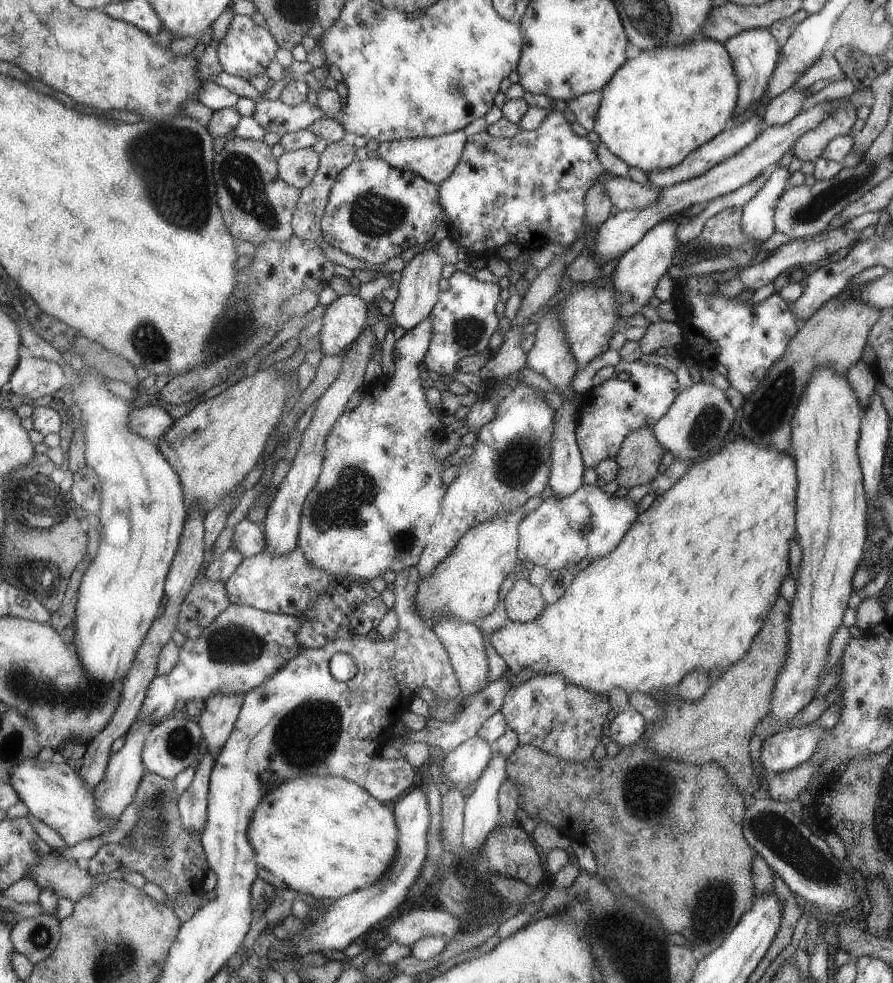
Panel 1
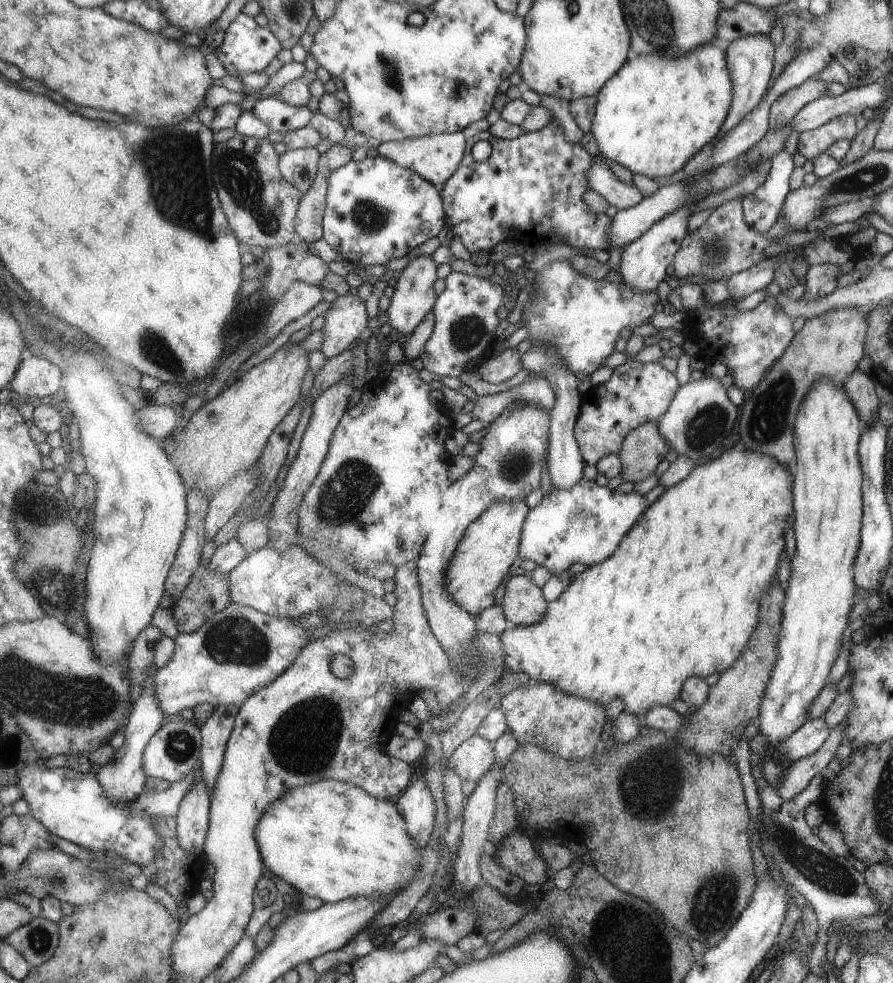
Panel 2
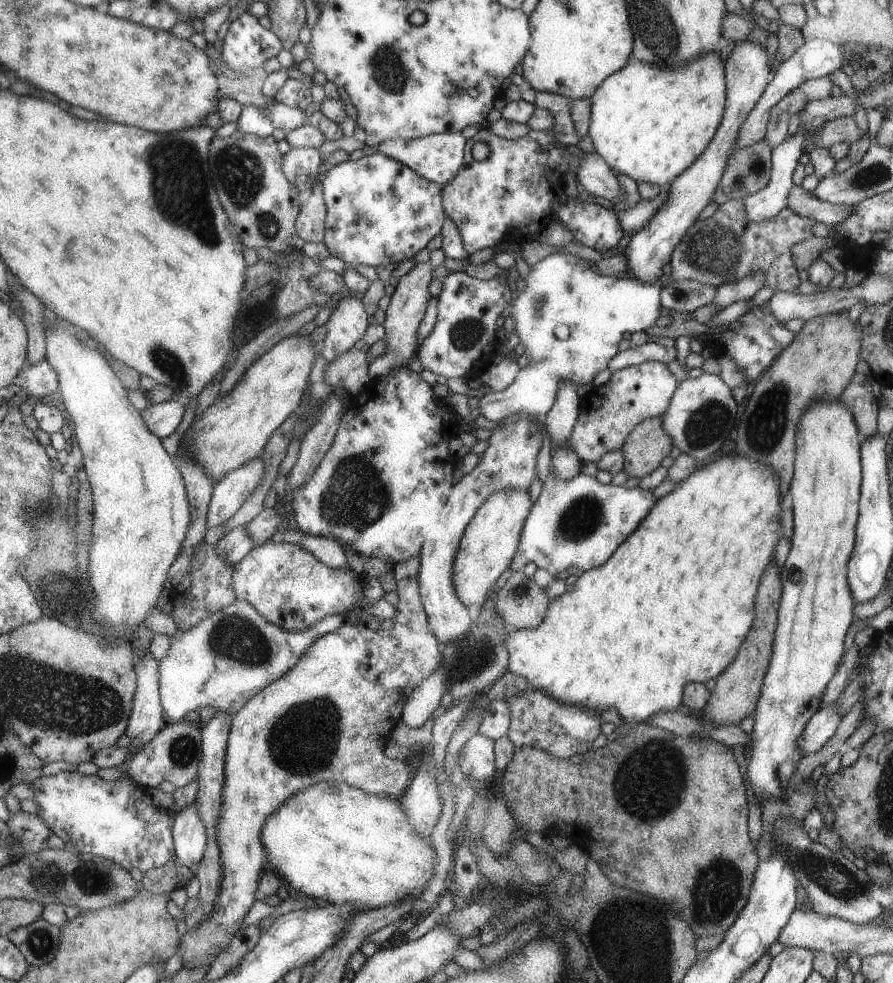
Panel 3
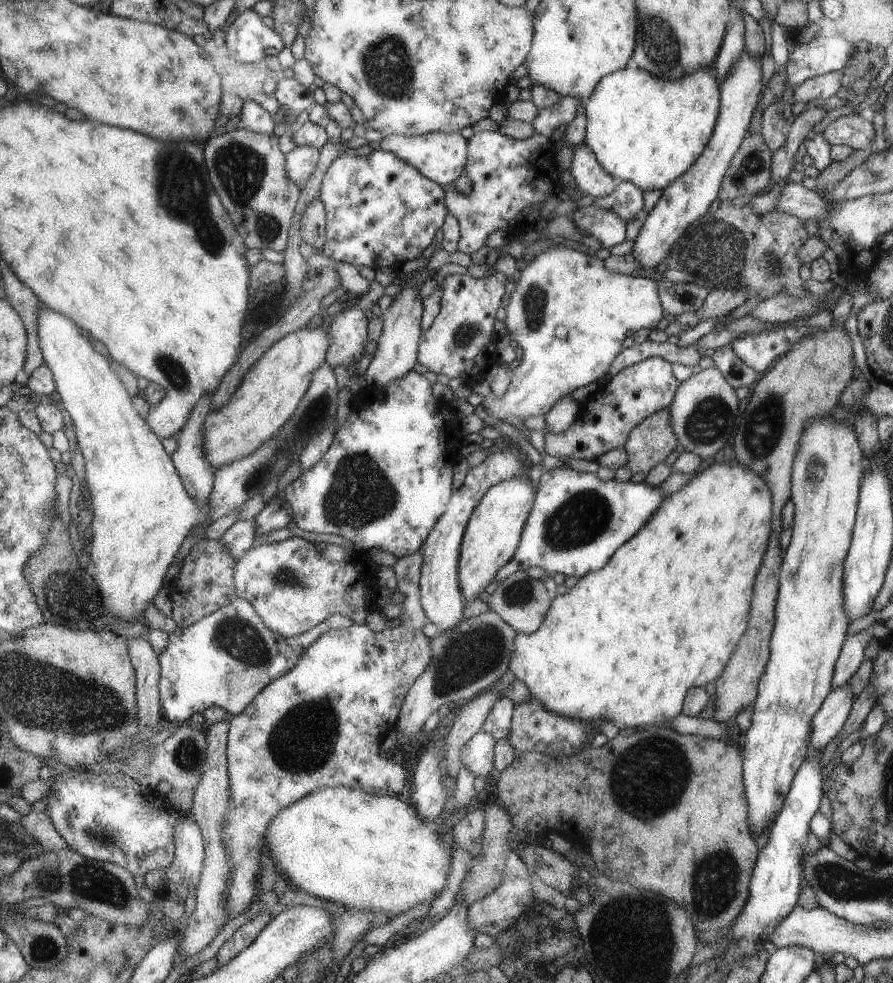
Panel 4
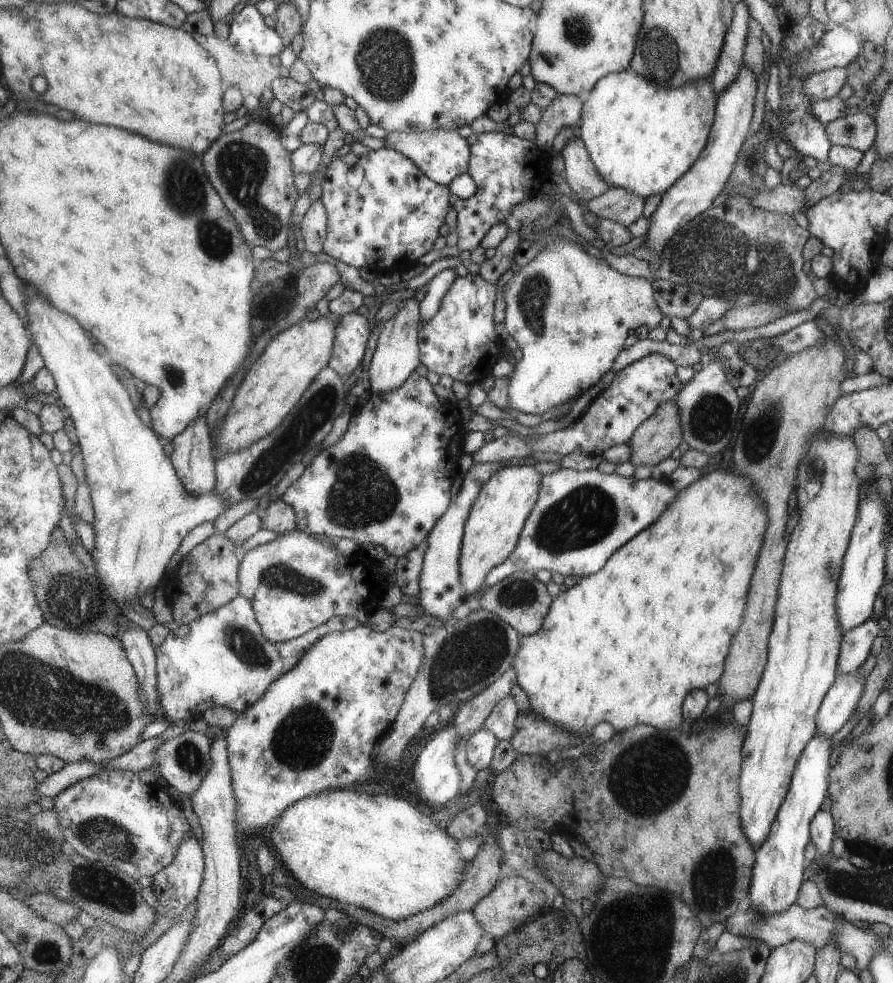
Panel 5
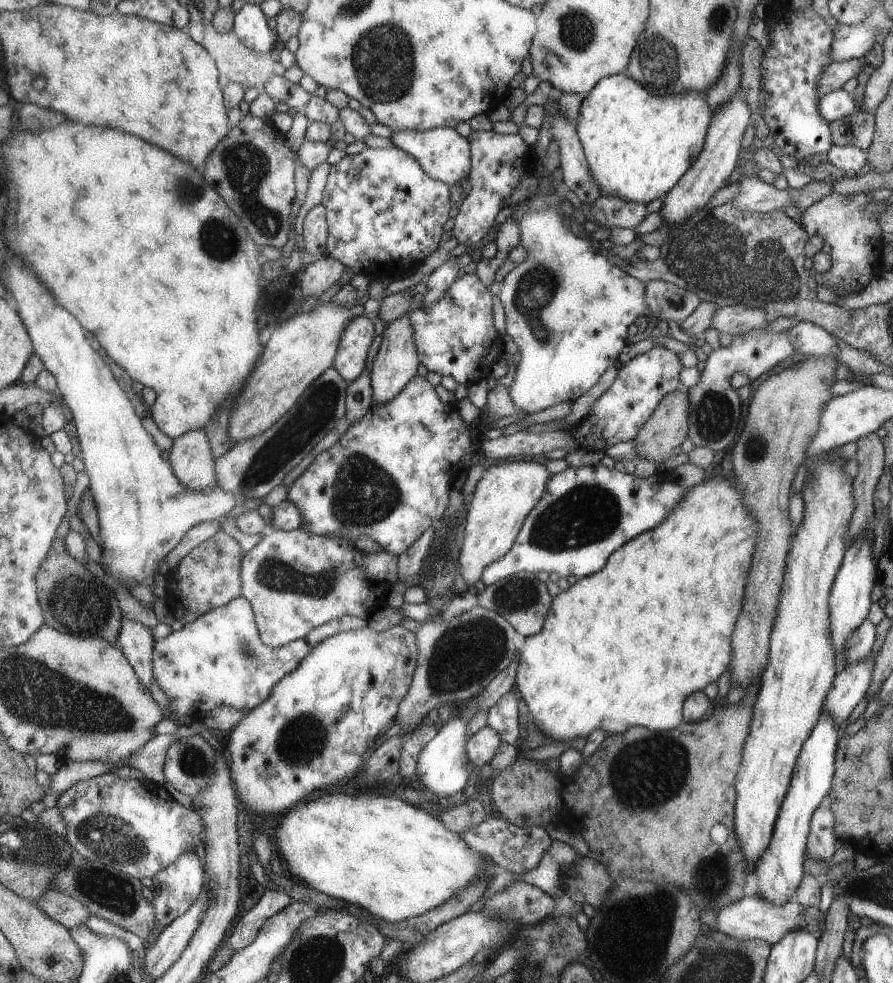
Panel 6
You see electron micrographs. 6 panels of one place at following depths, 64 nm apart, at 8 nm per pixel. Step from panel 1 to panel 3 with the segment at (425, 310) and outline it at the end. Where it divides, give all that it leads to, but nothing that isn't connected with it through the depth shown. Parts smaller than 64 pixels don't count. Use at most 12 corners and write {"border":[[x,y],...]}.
{"border":[[415,263],[392,283],[382,325],[385,351],[371,380],[407,366],[431,300],[431,268]]}

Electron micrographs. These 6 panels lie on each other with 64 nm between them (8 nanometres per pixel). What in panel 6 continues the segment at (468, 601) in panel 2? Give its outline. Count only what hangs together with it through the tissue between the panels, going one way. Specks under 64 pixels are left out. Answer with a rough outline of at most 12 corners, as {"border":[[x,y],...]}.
{"border":[[542,458],[487,468],[468,500],[466,587],[507,554],[550,474]]}

